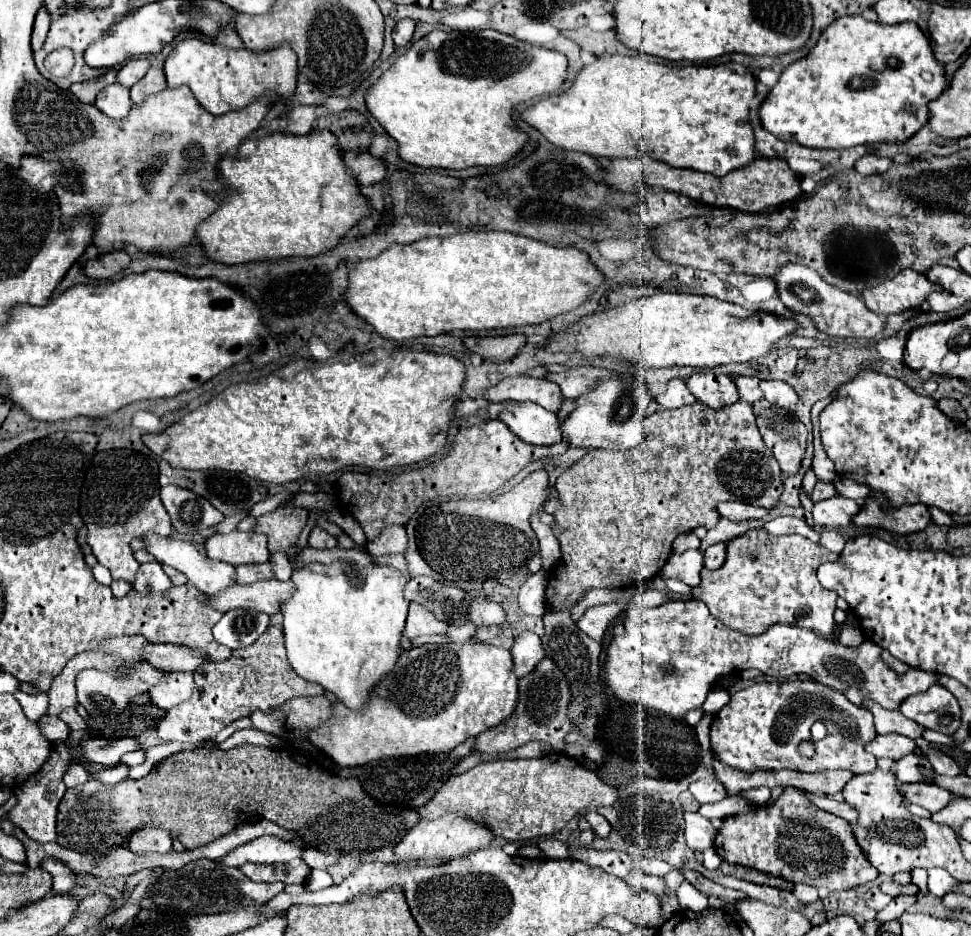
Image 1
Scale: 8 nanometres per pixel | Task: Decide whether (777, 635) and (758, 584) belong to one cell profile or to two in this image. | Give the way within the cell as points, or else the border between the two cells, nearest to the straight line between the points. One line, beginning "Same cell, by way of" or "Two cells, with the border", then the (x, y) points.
Two cells, with the border (733, 628), (749, 635), (760, 635), (774, 624), (783, 624), (809, 628), (817, 633)

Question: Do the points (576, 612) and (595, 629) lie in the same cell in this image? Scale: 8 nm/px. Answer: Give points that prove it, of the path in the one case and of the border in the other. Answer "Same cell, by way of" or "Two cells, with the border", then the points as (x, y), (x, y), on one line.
Two cells, with the border (577, 623), (581, 620), (584, 620), (584, 615), (588, 608), (599, 606), (602, 604), (609, 604), (617, 601), (624, 601)

